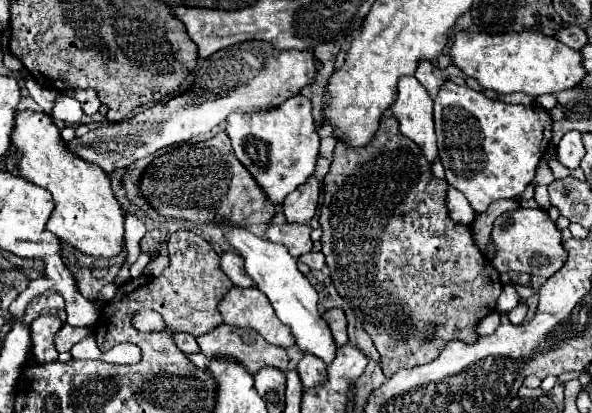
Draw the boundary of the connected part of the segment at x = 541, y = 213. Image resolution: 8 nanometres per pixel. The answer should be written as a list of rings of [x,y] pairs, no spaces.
[[[520,208],[504,212],[494,220],[492,238],[498,246],[498,254],[492,260],[496,270],[502,272],[528,272],[536,276],[550,278],[566,262],[566,250],[562,246],[562,234],[550,220],[548,212],[542,208]]]

